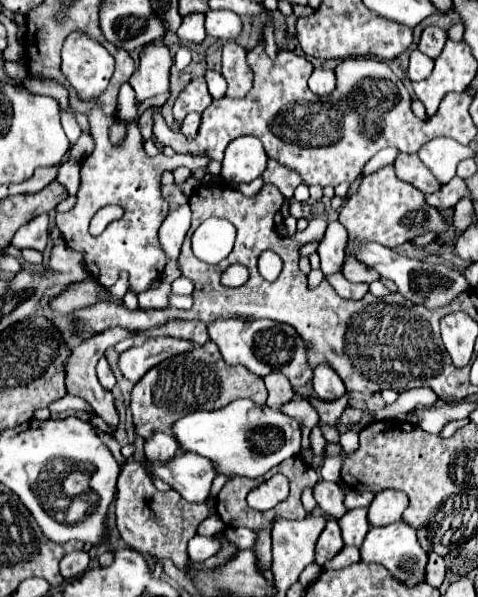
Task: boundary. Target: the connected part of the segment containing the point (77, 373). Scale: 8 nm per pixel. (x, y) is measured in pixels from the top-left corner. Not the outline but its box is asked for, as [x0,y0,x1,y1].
[65,328,129,426]

